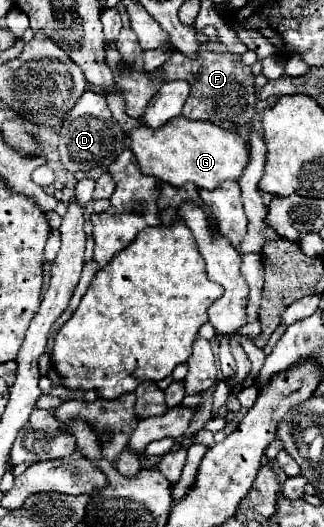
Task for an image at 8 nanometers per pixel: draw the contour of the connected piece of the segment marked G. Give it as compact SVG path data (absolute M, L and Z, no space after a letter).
M184 116L166 122L158 130L150 130L148 126L132 130L130 148L144 174L150 174L172 186L192 182L194 186L206 190L216 190L226 180L238 182L250 158L248 144L240 134L224 130L212 122L188 120Z

